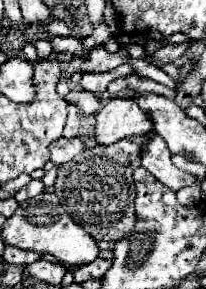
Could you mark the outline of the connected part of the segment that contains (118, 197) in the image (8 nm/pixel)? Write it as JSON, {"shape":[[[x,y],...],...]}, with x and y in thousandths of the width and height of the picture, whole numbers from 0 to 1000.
{"shape":[[[752,453],[665,474],[607,474],[549,502],[471,502],[413,516],[374,550],[296,571],[267,619],[267,675],[286,702],[335,730],[345,758],[393,779],[451,827],[578,834],[636,813],[655,785],[655,633],[646,592],[684,571],[684,516],[743,474]]]}

